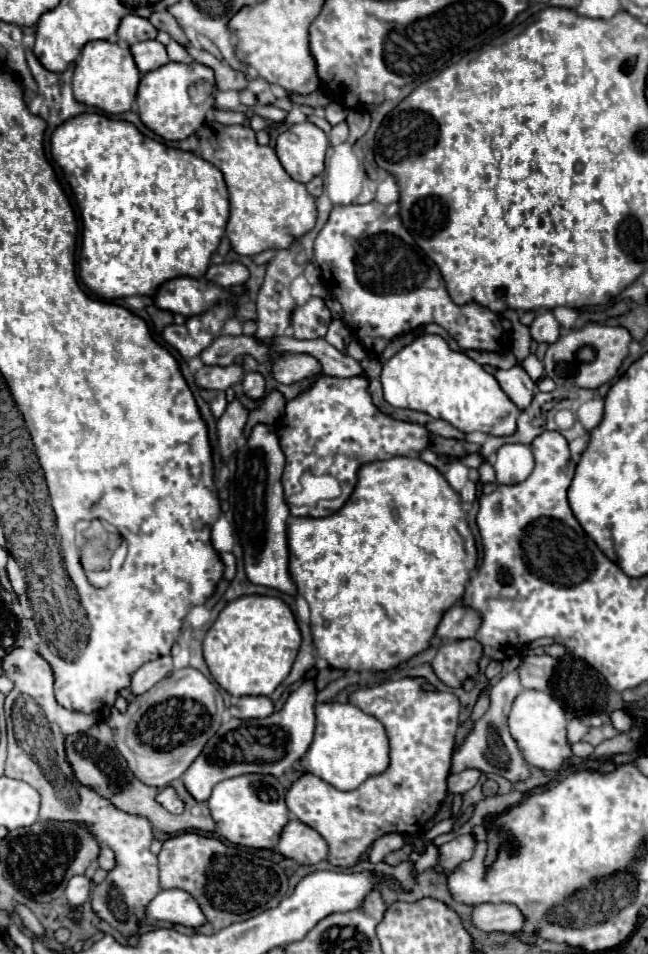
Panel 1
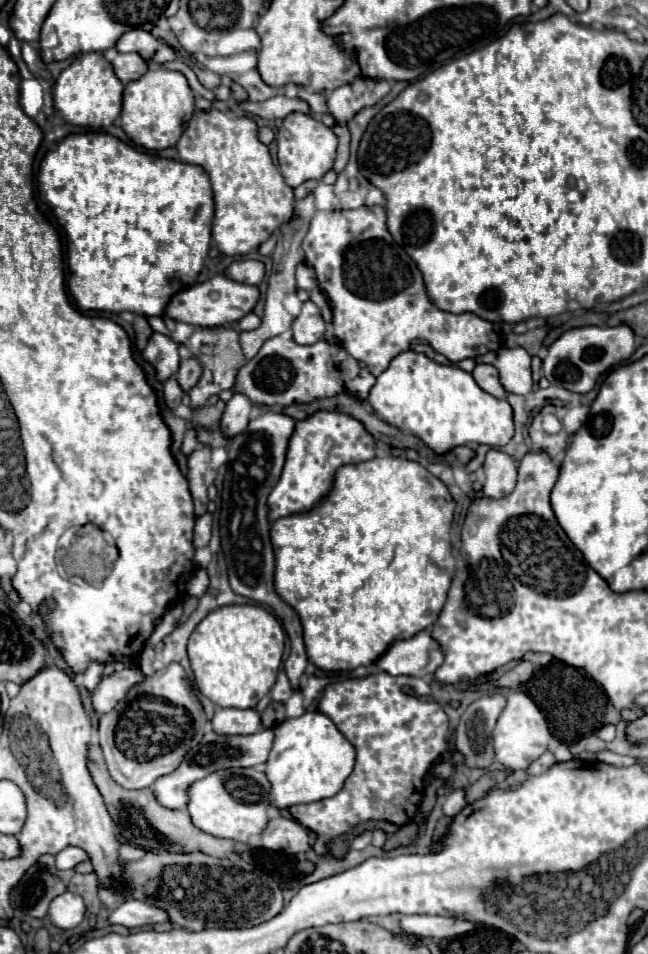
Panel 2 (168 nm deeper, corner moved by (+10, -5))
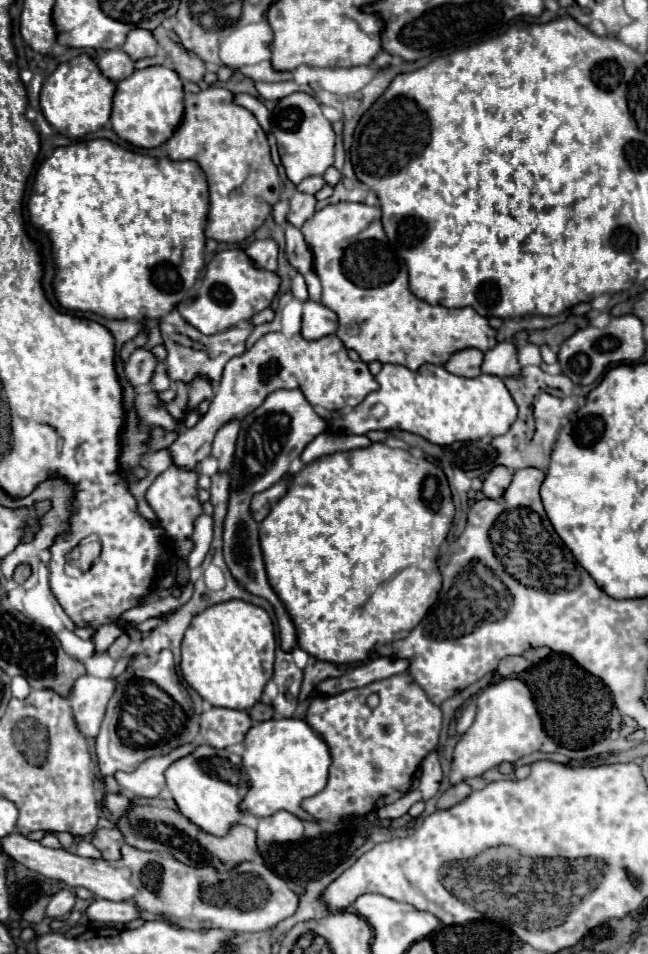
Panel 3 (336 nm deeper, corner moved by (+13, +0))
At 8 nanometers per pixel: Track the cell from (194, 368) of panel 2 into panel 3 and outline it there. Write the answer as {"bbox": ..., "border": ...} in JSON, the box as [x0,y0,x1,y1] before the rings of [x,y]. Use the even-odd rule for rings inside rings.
{"bbox":[150,370,172,392],"border":[[[158,370],[152,380],[150,380],[150,386],[154,392],[162,392],[162,390],[168,390],[168,386],[172,384],[172,380],[168,378],[168,374],[164,374],[164,370]]]}

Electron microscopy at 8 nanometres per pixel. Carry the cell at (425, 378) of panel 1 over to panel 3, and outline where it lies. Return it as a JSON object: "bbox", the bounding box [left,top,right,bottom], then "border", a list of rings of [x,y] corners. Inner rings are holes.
{"bbox":[330,364,518,446],"border":[[[384,364],[382,370],[376,374],[376,382],[380,384],[378,392],[372,392],[348,410],[340,418],[330,420],[330,430],[336,434],[368,434],[370,430],[404,430],[410,434],[418,434],[434,444],[448,446],[452,442],[466,442],[466,440],[480,440],[484,436],[500,436],[504,434],[516,420],[518,408],[504,386],[500,376],[494,374],[480,374],[476,378],[462,378],[444,370],[444,366],[436,364],[422,364],[416,372],[408,370],[402,364]]]}

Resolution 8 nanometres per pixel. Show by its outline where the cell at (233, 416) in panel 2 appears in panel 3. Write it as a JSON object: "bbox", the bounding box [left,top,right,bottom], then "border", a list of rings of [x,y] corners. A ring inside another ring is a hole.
{"bbox":[210,422,240,472],"border":[[[228,422],[214,436],[210,456],[218,460],[218,472],[228,472],[232,468],[232,458],[234,458],[234,446],[236,446],[238,430],[240,430],[240,422]]]}

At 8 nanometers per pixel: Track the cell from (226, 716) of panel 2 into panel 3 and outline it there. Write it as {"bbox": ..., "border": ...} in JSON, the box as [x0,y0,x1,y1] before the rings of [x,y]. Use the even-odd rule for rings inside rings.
{"bbox":[200,708,252,748],"border":[[[208,708],[200,716],[200,734],[206,744],[214,748],[228,748],[240,744],[250,730],[252,720],[248,712],[230,708]]]}

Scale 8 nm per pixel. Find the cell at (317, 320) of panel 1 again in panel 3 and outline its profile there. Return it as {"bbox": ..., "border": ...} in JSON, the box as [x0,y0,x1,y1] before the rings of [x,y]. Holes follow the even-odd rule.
{"bbox":[302,302,338,340],"border":[[[304,302],[302,316],[302,336],[306,340],[320,340],[328,334],[334,334],[338,328],[338,316],[320,302]]]}

